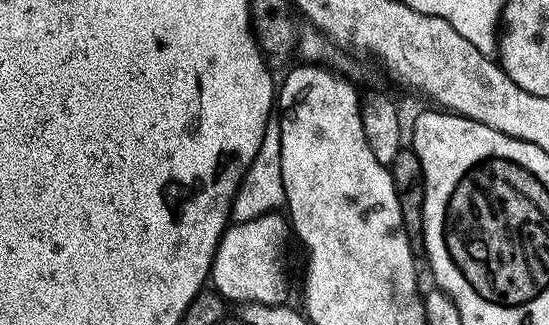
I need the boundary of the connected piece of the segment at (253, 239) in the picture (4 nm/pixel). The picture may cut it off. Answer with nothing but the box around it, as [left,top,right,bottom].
[210,211,291,305]

